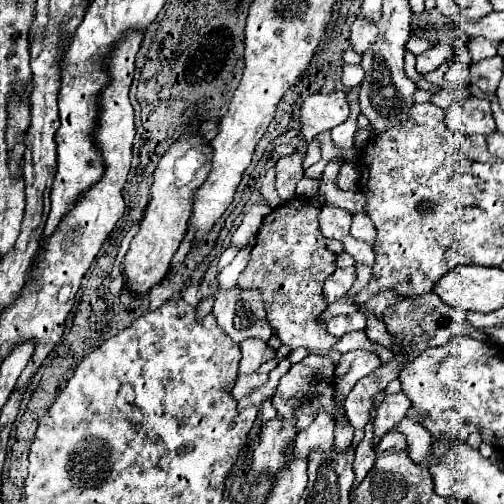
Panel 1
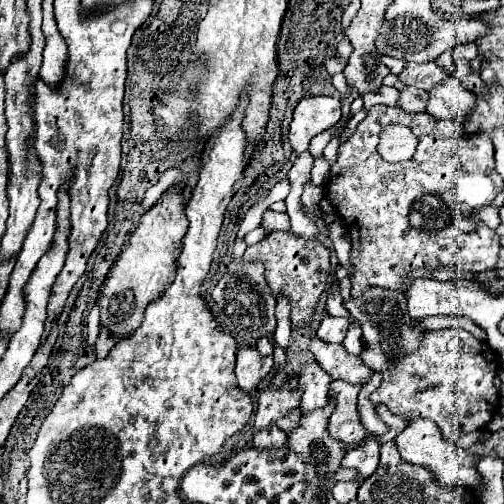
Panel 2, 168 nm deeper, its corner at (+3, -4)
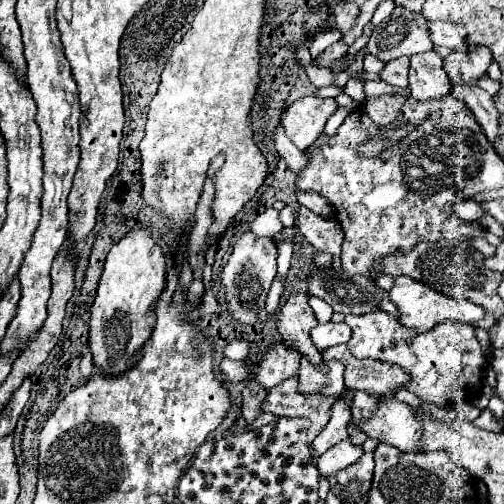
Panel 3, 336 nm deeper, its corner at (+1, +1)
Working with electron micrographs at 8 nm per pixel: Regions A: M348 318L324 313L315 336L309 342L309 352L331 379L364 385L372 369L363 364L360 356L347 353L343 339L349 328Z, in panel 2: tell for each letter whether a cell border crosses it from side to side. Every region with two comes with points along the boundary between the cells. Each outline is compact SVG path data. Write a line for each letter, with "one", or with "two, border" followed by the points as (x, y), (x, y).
A: two, border (316, 336), (324, 341), (341, 343)

